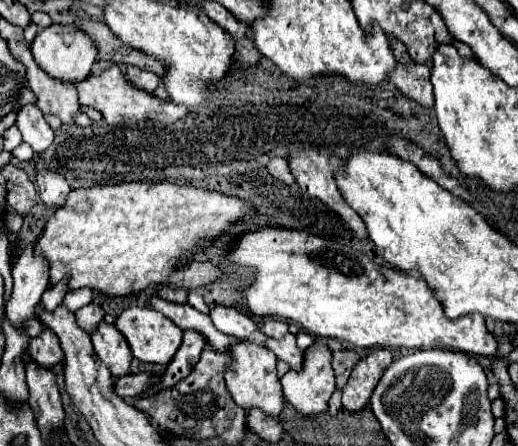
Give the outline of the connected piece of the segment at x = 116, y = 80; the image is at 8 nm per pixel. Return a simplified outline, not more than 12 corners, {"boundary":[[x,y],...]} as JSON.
{"boundary":[[118,66],[88,76],[80,106],[108,124],[146,118],[172,122],[172,102],[134,88]]}

